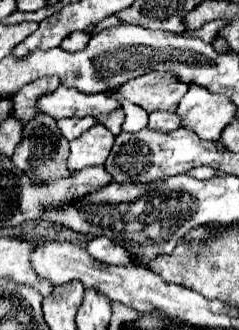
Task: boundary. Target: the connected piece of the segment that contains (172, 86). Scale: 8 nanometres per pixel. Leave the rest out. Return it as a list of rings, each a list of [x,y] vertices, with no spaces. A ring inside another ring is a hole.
[[[151,72],[145,76],[139,76],[135,80],[129,80],[125,86],[121,86],[117,92],[111,92],[109,96],[115,100],[131,100],[133,104],[141,106],[145,112],[155,110],[175,110],[183,94],[187,92],[189,84],[177,79],[165,79]]]

